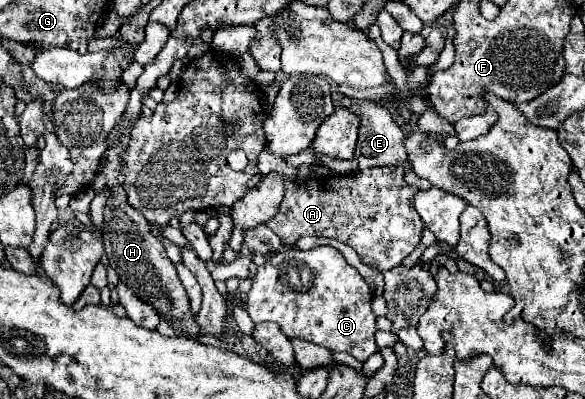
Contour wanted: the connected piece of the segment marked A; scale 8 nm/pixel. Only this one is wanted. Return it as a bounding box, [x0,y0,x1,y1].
[266,167,422,271]

